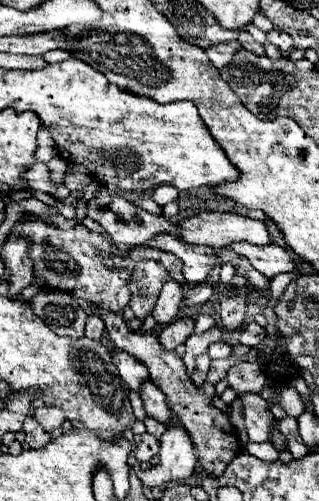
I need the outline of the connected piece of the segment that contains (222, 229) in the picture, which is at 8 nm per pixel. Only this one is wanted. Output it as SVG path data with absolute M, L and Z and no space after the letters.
M198 212L192 218L178 222L178 238L194 246L220 248L232 242L246 240L250 244L268 244L270 234L264 222L250 220L232 212Z

